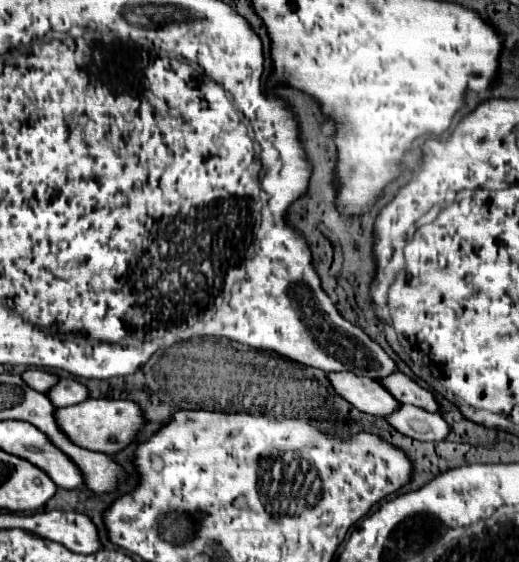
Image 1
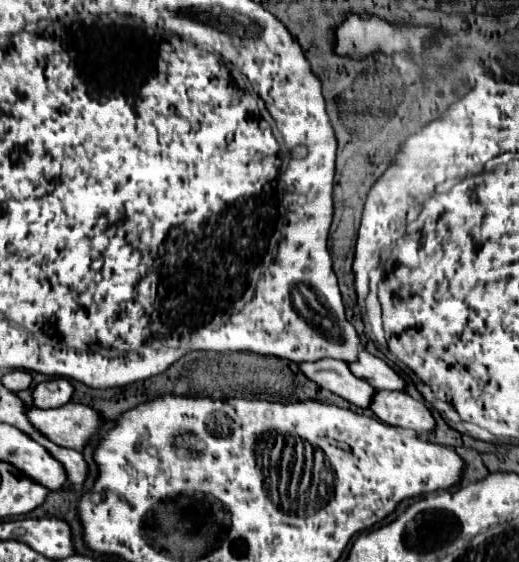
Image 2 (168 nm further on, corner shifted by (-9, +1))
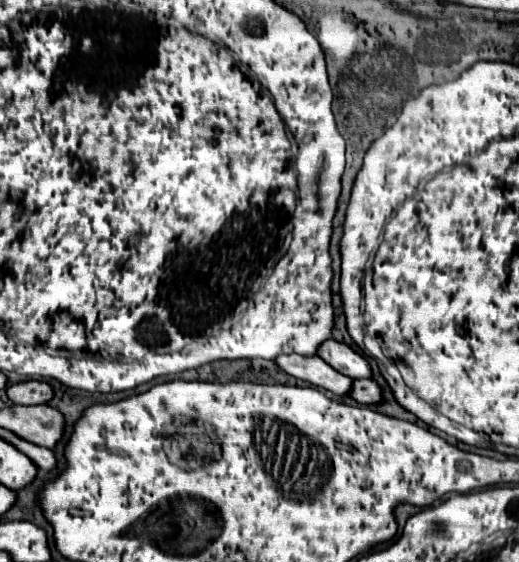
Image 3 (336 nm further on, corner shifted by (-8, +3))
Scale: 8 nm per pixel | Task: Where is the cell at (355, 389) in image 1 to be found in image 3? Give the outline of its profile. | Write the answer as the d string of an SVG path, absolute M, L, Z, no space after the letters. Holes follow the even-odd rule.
M280 354L274 360L286 374L310 382L318 388L324 388L332 394L338 396L346 396L352 388L352 378L342 376L340 372L336 372L334 368L330 368L322 358L314 356L314 358L302 358L300 354Z

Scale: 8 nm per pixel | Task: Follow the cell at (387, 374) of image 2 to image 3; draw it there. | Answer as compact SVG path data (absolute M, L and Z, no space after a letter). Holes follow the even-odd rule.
M332 338L322 342L322 346L318 348L318 356L348 378L370 378L370 364L366 362L366 358L342 342L336 342Z

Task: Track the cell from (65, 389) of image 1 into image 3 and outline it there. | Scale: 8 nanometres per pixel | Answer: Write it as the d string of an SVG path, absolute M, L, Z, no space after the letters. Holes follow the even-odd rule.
M24 380L10 384L6 394L14 404L46 404L52 398L52 388L40 380Z

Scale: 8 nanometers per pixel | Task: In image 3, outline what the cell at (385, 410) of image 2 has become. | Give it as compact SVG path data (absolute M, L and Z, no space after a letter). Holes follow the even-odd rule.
M366 378L366 380L354 380L352 382L352 390L350 390L350 396L358 402L358 404L376 404L380 402L382 398L382 390L380 386Z

